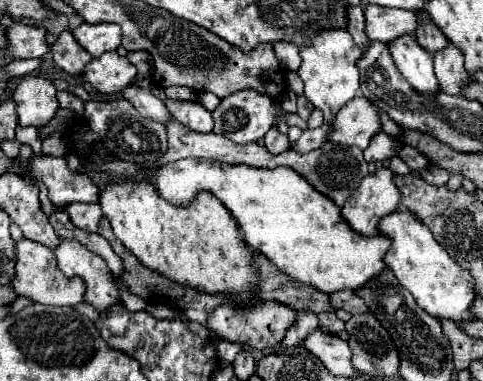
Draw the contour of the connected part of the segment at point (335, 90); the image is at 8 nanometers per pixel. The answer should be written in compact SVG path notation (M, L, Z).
M339 30L339 32L323 32L319 36L313 38L309 48L301 48L301 66L297 70L297 74L303 78L305 82L305 96L307 100L319 108L323 112L323 124L315 130L305 130L301 134L301 138L291 144L293 150L297 152L311 152L315 148L321 148L323 142L327 140L327 132L331 130L331 120L335 118L335 114L359 94L359 68L357 62L361 60L363 52L359 50L359 46L351 40L351 34L347 30Z

